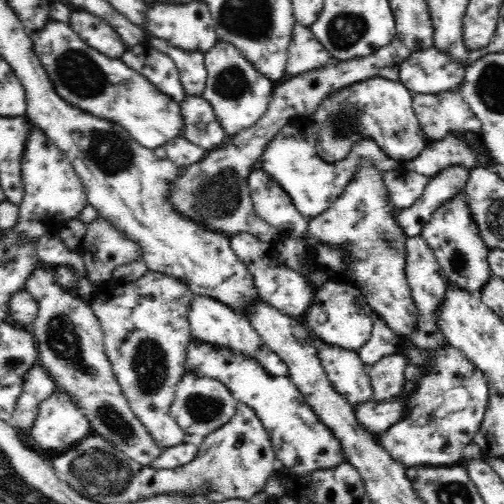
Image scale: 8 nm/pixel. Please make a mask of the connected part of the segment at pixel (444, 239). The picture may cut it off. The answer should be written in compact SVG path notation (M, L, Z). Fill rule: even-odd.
M462 188L458 194L454 194L432 213L430 220L423 226L421 235L434 251L445 278L452 285L479 295L483 285L488 283L488 278L493 274L487 261L489 248L473 219L470 205L465 188Z

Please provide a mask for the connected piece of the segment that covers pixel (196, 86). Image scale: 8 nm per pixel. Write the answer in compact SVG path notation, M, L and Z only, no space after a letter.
M146 35L145 42L174 60L186 96L201 96L207 82L204 53L178 48L167 40L151 35Z

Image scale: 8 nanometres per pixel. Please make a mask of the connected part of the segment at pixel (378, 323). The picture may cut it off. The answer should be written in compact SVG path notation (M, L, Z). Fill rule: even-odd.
M375 316L371 339L357 352L362 363L371 367L380 364L388 356L404 353L405 344L400 335L394 333L385 321Z

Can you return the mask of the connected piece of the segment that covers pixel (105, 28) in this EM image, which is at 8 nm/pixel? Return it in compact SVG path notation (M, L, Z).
M78 10L70 15L68 23L88 46L108 58L120 59L128 49L116 30L101 16Z

